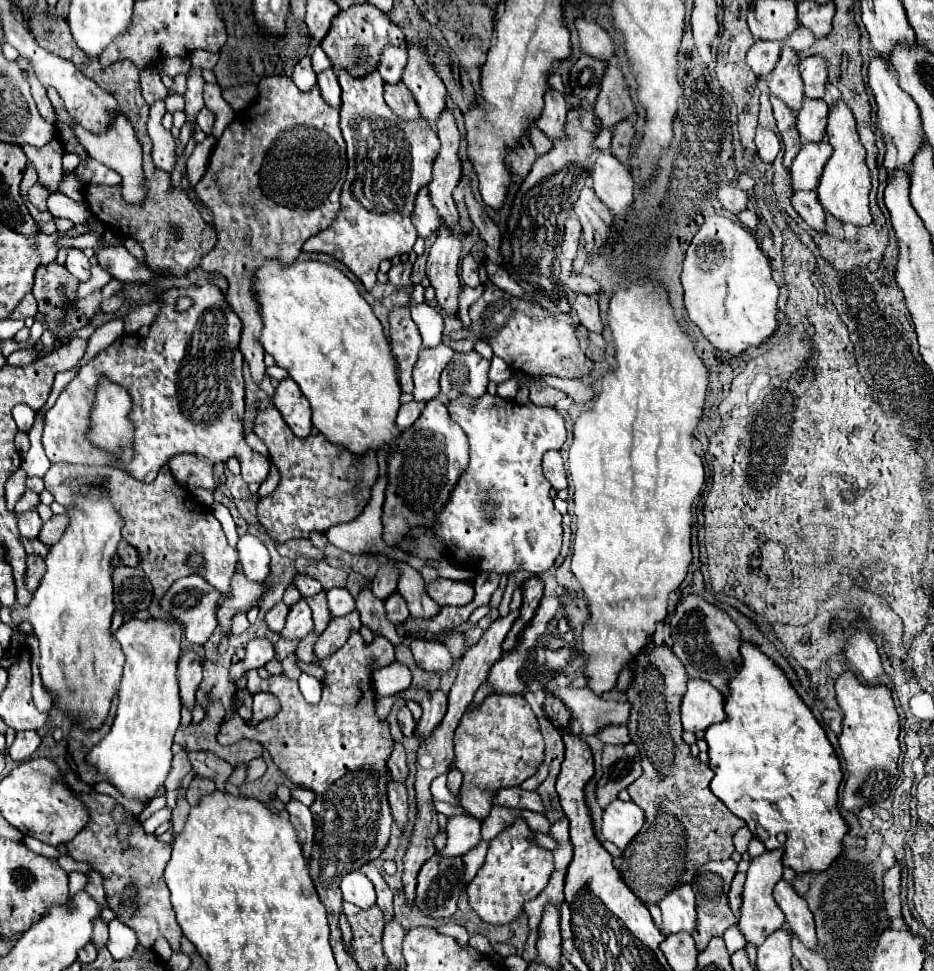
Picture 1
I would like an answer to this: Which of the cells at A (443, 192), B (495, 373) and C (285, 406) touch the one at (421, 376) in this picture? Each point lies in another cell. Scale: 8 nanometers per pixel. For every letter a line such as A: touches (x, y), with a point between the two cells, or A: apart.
A: apart
B: apart
C: apart

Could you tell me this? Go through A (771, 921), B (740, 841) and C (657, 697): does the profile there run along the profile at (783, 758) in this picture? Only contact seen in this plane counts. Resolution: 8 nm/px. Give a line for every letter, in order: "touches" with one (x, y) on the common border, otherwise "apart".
A: touches (782, 855)
B: touches (750, 830)
C: touches (720, 799)

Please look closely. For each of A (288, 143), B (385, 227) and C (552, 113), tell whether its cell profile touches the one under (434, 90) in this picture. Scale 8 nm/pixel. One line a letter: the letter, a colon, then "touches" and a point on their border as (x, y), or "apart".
A: apart
B: touches (428, 124)
C: apart

